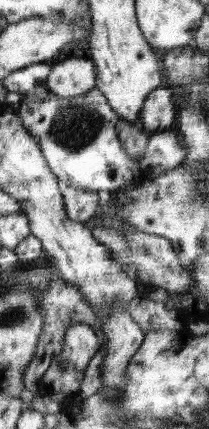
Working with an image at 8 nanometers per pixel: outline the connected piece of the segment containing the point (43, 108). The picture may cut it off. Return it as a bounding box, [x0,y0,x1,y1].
[19,89,187,192]

